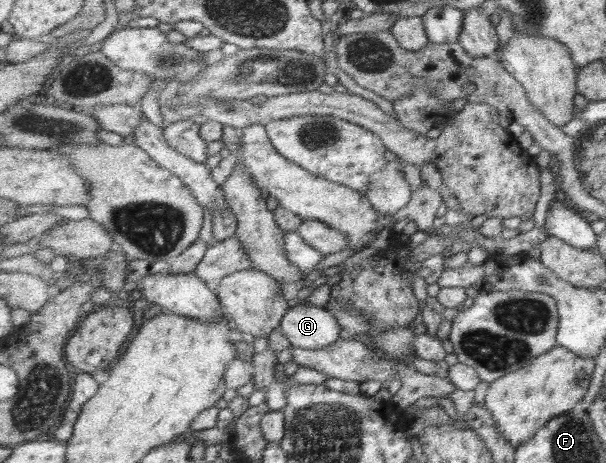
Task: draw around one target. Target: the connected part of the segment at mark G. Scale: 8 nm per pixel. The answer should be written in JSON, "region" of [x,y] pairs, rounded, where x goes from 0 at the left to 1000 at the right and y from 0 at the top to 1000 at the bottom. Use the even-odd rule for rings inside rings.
{"region":[[[487,652],[469,680],[460,715],[482,747],[533,754],[563,732],[564,706],[558,689],[536,663]]]}

